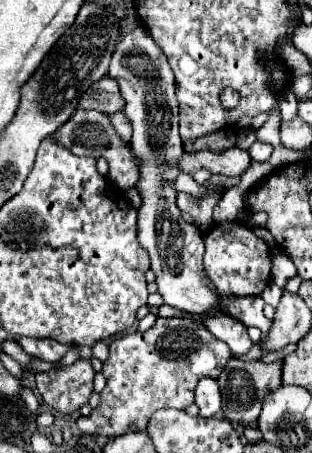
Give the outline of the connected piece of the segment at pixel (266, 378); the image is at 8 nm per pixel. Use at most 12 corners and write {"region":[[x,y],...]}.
{"region":[[230,359],[218,377],[228,421],[254,425],[282,361]]}

